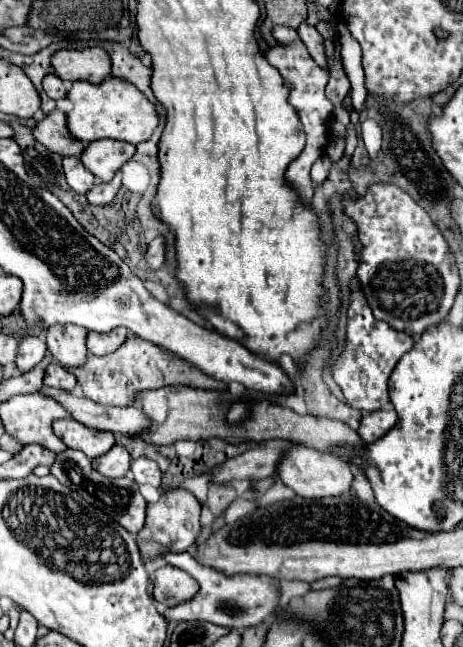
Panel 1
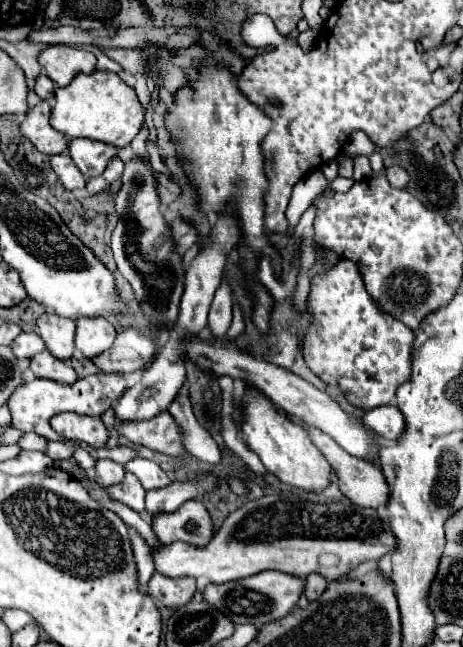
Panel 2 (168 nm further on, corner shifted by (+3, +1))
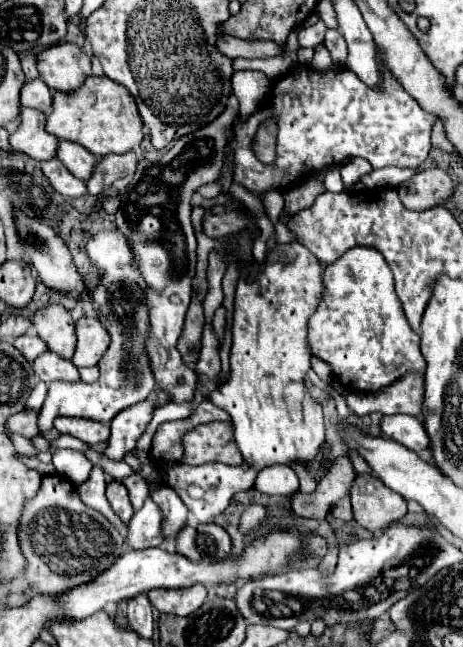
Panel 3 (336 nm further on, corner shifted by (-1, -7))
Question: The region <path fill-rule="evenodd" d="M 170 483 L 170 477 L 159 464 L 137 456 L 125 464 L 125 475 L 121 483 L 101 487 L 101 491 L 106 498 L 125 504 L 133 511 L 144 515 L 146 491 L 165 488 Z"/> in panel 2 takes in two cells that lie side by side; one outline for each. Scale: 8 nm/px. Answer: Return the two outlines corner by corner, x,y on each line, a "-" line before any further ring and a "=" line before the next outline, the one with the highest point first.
135,457
125,464
125,471
136,476
144,490
150,491
170,485
170,477
159,464
143,457
=
125,471
124,479
118,485
101,487
101,491
102,494
106,495
106,498
129,506
133,511
139,512
140,515
146,514
146,490
141,487
136,476
133,476
130,472

